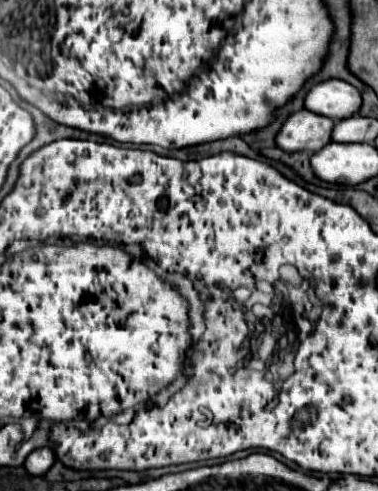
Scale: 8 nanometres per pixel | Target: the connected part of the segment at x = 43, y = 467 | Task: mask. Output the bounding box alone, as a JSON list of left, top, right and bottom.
[23,447,55,475]

